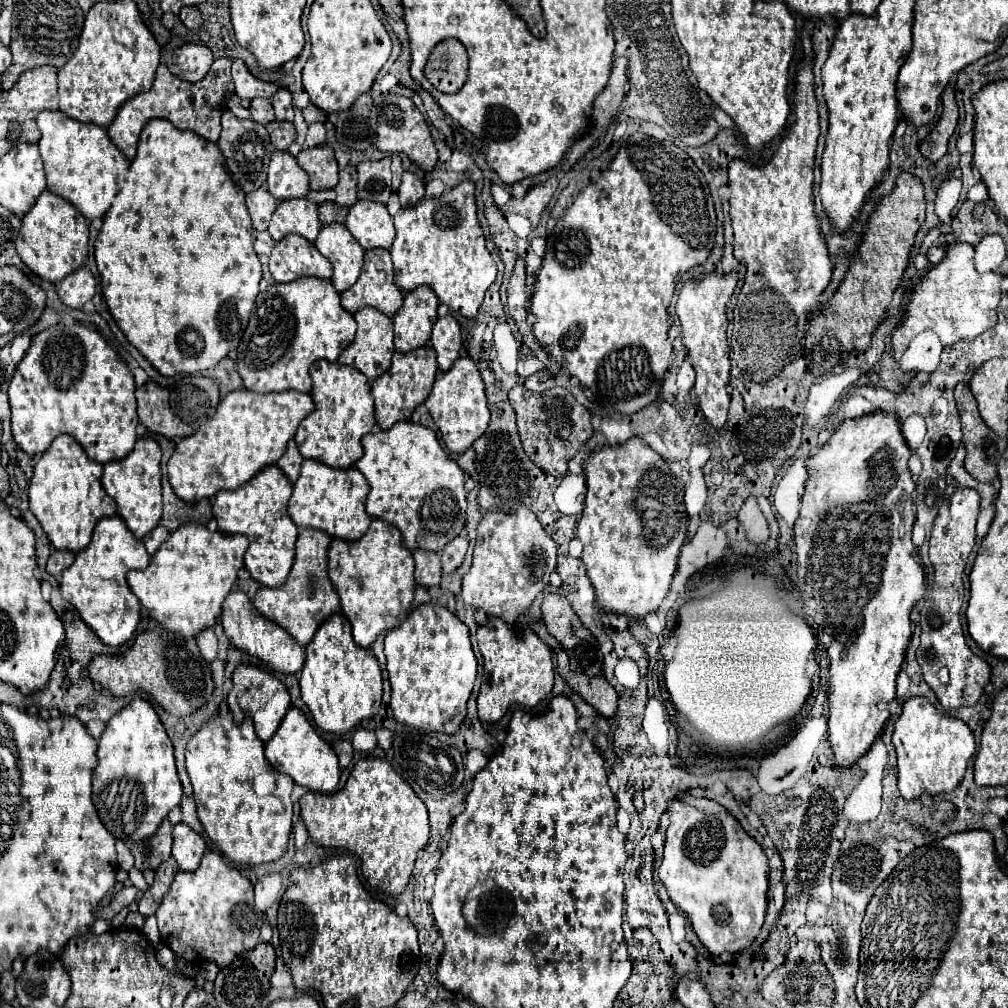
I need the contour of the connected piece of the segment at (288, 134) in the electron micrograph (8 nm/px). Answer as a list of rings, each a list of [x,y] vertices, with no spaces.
[[[273,121],[273,123],[267,125],[267,131],[271,135],[271,143],[275,145],[275,149],[287,151],[289,145],[295,141],[295,127],[293,127],[293,123]]]

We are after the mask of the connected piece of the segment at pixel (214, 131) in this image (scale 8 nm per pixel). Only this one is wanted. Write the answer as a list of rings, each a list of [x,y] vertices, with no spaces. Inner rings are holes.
[[[221,57],[215,59],[215,63],[211,65],[209,73],[197,81],[197,83],[187,83],[181,81],[179,77],[171,75],[167,65],[161,63],[153,81],[153,89],[147,93],[139,93],[133,99],[129,99],[117,113],[117,117],[113,119],[113,123],[107,127],[107,135],[109,139],[119,145],[119,151],[131,161],[135,157],[135,149],[137,149],[137,139],[139,133],[143,129],[143,125],[151,119],[167,119],[171,121],[177,129],[181,131],[193,131],[197,135],[201,135],[207,141],[217,141],[219,133],[221,133],[221,115],[227,109],[227,101],[235,95],[233,93],[233,81],[231,81],[231,63],[233,59]]]

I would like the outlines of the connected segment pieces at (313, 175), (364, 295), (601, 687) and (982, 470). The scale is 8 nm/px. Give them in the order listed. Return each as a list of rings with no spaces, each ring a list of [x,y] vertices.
[[[319,145],[315,149],[303,149],[297,155],[297,163],[303,171],[307,171],[311,179],[311,191],[335,189],[339,181],[339,167],[329,145]]]
[[[367,251],[357,283],[341,295],[341,307],[349,313],[355,313],[363,307],[375,307],[387,317],[393,317],[399,311],[401,303],[403,295],[393,285],[393,265],[389,251]]]
[[[561,649],[557,653],[557,669],[563,675],[563,679],[589,703],[597,709],[599,715],[603,717],[613,717],[617,711],[617,691],[613,689],[613,685],[597,675],[597,677],[585,677],[581,673],[573,673],[569,669],[569,659],[567,653]]]
[[[959,383],[955,387],[955,403],[957,403],[957,409],[959,409],[959,415],[961,415],[961,427],[963,427],[963,443],[967,447],[967,457],[965,457],[965,469],[969,475],[973,475],[977,481],[983,481],[983,483],[989,483],[997,477],[997,463],[1007,447],[1007,439],[1005,437],[999,437],[995,431],[991,431],[979,411],[977,411],[977,401],[969,389],[967,383]]]

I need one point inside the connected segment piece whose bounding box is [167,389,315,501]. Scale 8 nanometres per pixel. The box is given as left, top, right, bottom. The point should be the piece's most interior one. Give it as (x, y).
(249, 431)

